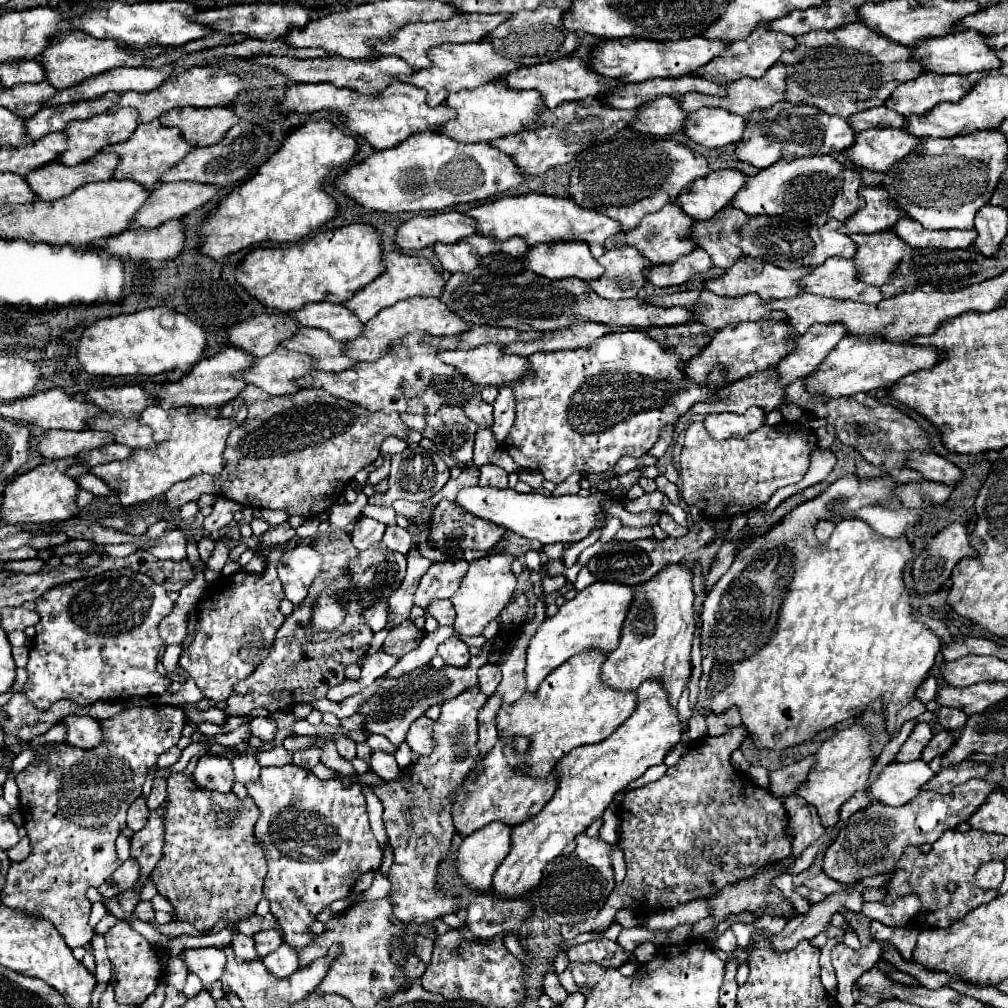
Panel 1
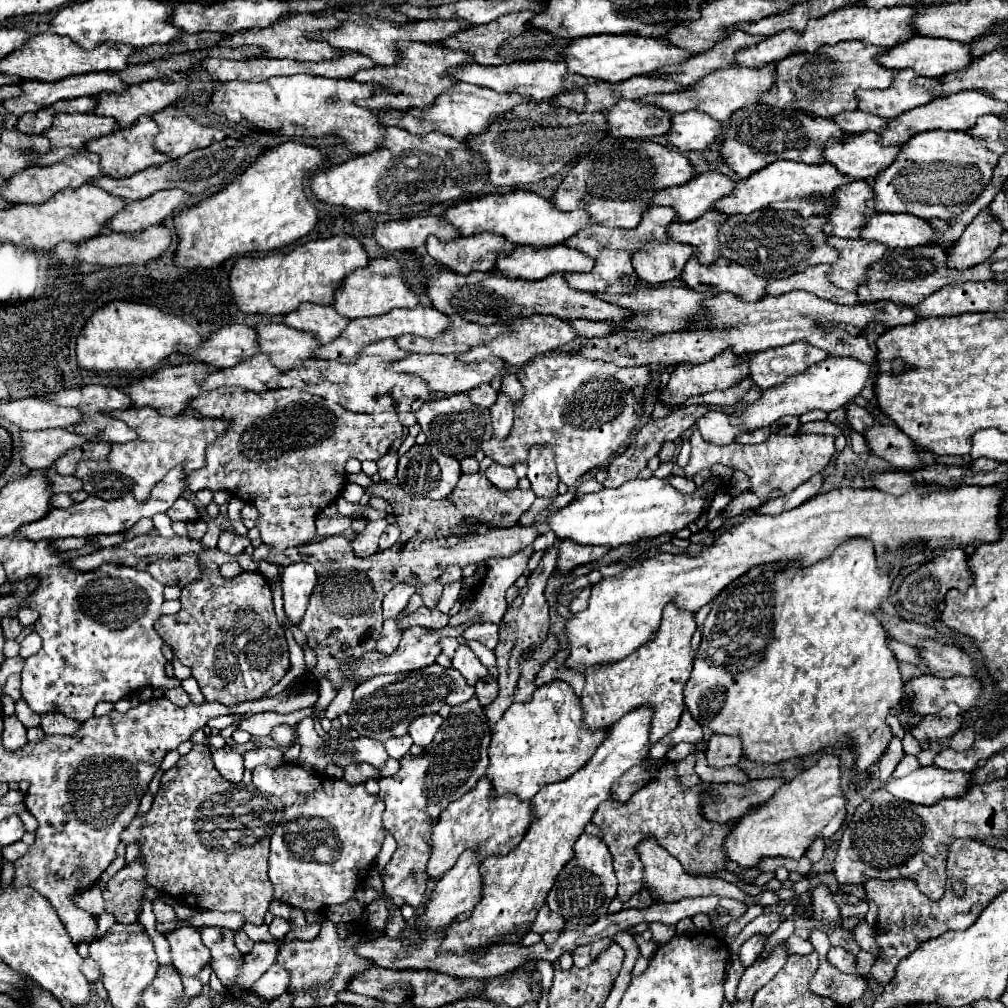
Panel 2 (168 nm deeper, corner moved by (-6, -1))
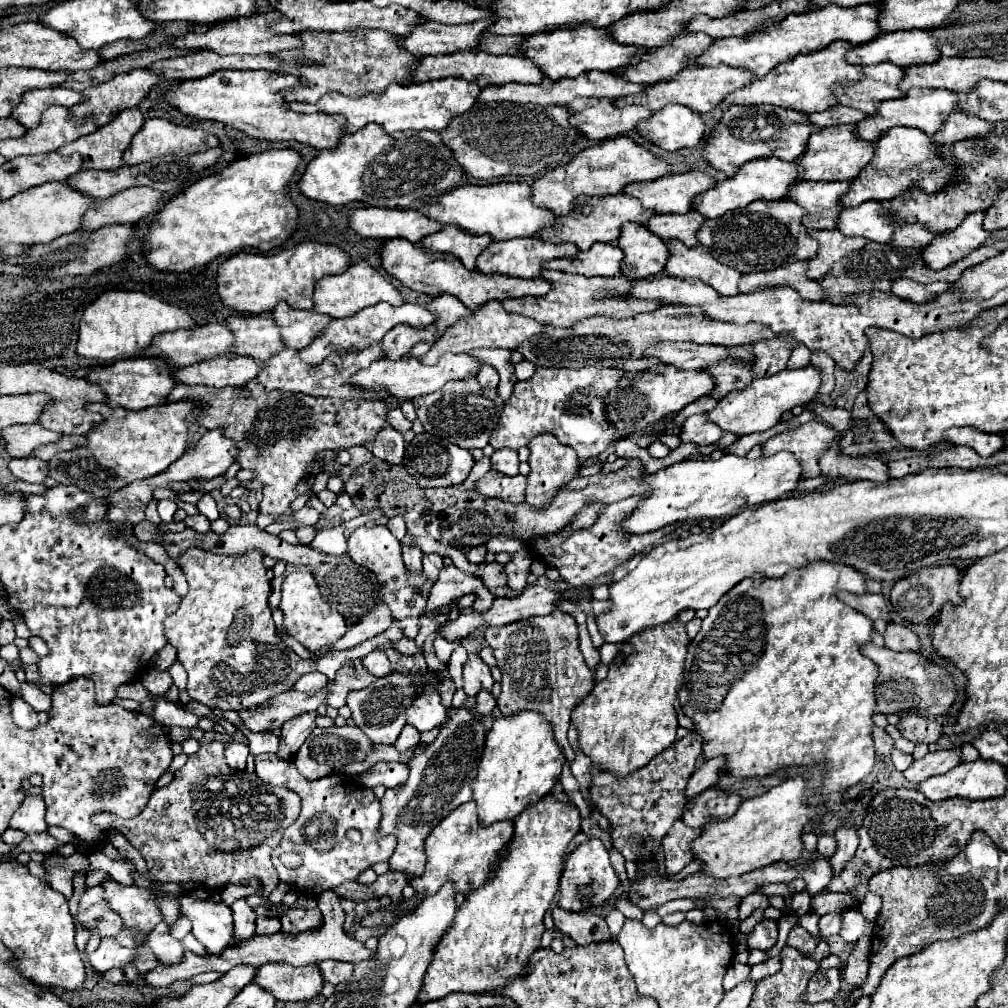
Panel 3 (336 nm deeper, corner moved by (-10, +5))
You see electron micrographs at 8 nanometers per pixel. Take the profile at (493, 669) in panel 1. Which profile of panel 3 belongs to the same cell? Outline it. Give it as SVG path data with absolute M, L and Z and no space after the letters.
M480 691L480 695L476 695L476 713L478 715L490 715L492 713L492 709L496 707L496 699L492 697L492 693L488 693L488 691Z

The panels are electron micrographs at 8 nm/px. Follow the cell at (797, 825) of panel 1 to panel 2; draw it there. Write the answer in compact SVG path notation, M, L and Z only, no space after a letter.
M816 839L816 841L808 847L806 857L808 857L812 863L816 863L816 861L822 859L822 853L824 853L824 839Z

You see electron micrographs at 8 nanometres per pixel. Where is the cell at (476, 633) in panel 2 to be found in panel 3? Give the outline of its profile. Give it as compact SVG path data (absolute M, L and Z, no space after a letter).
M552 611L544 617L528 617L502 627L488 627L484 635L502 671L502 693L498 699L502 715L520 711L540 713L552 725L554 741L564 757L574 761L576 753L568 743L570 713L592 691L592 673L578 649L578 629L572 615Z

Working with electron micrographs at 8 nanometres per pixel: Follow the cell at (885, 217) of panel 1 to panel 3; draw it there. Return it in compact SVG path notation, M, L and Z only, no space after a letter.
M798 181L790 187L788 197L806 209L802 223L812 229L836 229L836 215L844 209L840 199L848 191L848 181L836 183L816 183L816 181Z

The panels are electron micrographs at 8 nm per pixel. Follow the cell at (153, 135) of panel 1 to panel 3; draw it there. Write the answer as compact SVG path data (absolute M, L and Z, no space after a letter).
M136 107L124 109L94 133L60 147L58 153L64 157L78 153L84 159L82 169L116 169L124 165L122 153L128 149L132 135L138 133L142 125L144 117Z

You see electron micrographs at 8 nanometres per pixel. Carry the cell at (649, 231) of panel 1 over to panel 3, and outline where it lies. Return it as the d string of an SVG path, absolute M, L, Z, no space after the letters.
M610 195L610 197L604 197L604 199L596 199L596 197L580 197L576 201L576 209L568 215L560 215L554 219L554 223L546 229L542 229L536 237L542 239L542 241L552 241L552 243L574 243L580 251L586 251L590 249L594 243L616 243L618 237L620 237L620 227L628 221L636 221L640 225L644 225L654 213L644 209L640 205L638 199L634 197L626 197L626 195Z

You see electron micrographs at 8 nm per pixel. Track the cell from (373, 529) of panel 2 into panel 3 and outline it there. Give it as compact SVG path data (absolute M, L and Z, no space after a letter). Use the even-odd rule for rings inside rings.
M372 525L372 527L358 527L348 537L348 557L362 565L364 569L372 571L376 575L376 581L380 584L380 596L378 603L385 603L392 611L392 617L400 621L400 631L408 639L416 639L420 623L418 617L426 611L426 601L432 589L432 581L422 571L410 571L402 561L402 549L400 541L384 527L384 525ZM386 588L386 589L385 589ZM384 592L384 593L383 593Z

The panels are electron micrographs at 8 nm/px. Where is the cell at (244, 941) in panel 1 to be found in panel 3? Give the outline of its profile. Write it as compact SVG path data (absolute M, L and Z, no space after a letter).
M238 899L232 905L232 913L234 913L234 933L240 939L250 939L254 935L254 927L256 927L256 913L254 909L246 903L246 899Z

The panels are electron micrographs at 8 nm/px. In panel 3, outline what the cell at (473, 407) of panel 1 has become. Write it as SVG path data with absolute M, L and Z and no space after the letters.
M486 363L480 365L476 379L480 381L482 387L492 387L494 389L498 385L498 373L496 373L496 369L494 367L488 367Z

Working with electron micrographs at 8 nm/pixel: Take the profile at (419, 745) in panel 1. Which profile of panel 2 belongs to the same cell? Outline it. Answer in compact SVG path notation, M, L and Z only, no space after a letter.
M432 713L432 715L422 715L418 719L414 719L410 723L410 737L414 739L414 743L422 749L426 749L432 739L434 739L434 733L438 731L438 727L442 725L442 717L438 713Z

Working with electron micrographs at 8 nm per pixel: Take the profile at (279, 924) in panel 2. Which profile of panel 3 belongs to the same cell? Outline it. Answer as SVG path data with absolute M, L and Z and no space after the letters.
M290 909L282 915L282 933L298 935L302 931L316 931L322 927L320 909Z

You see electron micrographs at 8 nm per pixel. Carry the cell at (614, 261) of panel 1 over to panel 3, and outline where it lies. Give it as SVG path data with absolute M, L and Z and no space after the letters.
M596 243L588 251L578 251L574 259L552 259L544 261L544 269L556 269L556 271L568 271L568 273L580 273L586 277L614 277L620 273L620 261L624 259L624 253L616 245L608 243Z

